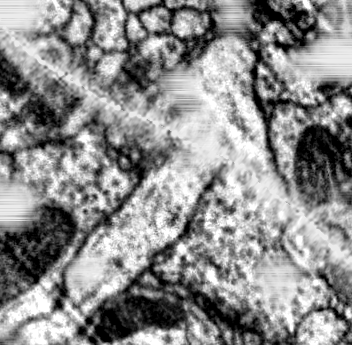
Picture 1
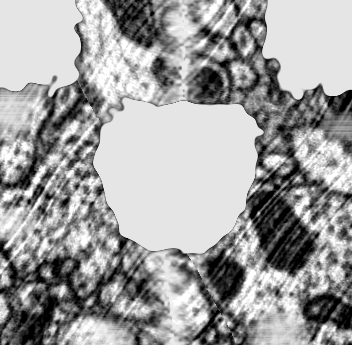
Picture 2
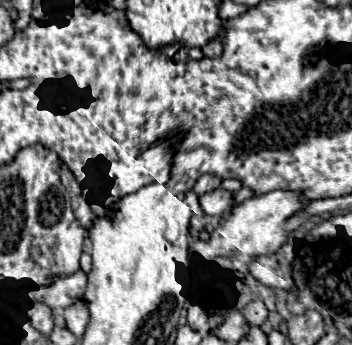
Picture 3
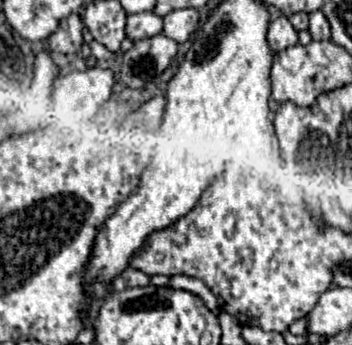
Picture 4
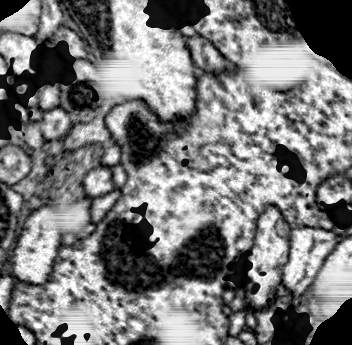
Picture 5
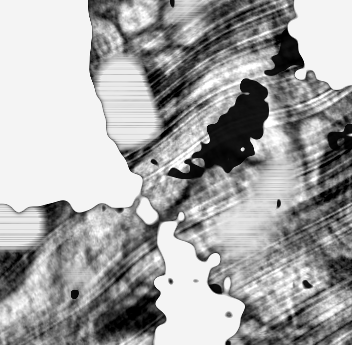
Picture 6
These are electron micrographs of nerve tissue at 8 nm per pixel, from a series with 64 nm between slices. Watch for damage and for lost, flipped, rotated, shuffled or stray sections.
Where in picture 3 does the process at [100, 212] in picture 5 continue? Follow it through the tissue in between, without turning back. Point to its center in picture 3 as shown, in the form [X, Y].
[204, 183]

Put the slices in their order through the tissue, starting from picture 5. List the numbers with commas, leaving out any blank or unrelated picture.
5, 2, 3, 4, 6, 1

